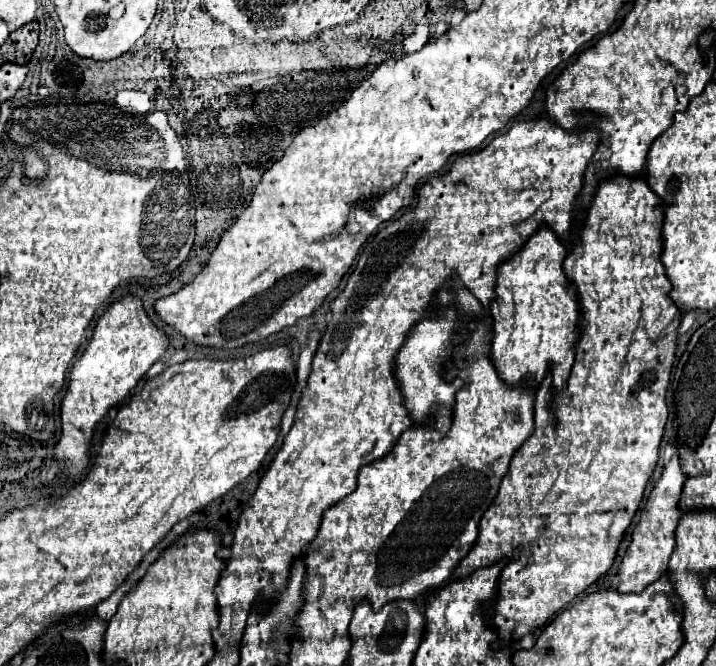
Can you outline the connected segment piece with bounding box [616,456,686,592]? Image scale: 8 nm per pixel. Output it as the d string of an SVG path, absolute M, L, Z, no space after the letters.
M672 456L670 462L664 466L664 472L662 472L660 480L656 482L654 490L650 492L650 496L640 512L640 520L632 532L630 546L628 546L624 560L620 564L620 570L618 570L618 576L620 576L620 582L616 586L618 592L642 592L648 584L656 582L668 570L668 560L674 550L674 530L682 516L680 496L682 496L684 480L686 480L686 474L682 472L680 460L678 460L678 456Z

